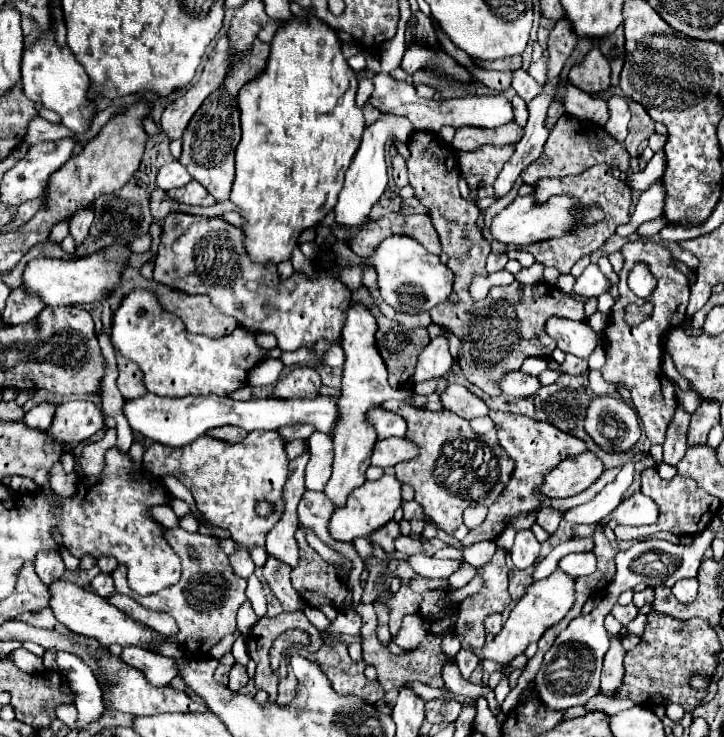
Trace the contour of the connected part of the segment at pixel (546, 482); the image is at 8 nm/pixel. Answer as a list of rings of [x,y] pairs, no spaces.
[[[583,452],[579,456],[569,456],[543,478],[535,494],[547,498],[569,498],[589,488],[601,472],[603,464],[595,454]]]

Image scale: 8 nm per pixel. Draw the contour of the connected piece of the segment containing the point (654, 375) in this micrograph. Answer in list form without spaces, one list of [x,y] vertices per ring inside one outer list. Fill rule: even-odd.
[[[649,238],[631,240],[621,248],[621,254],[623,254],[625,262],[623,262],[623,270],[619,272],[619,284],[617,284],[620,295],[611,310],[611,326],[605,328],[607,362],[601,368],[601,372],[607,382],[623,382],[629,388],[633,406],[643,422],[647,438],[651,440],[651,444],[663,444],[665,430],[667,430],[667,426],[675,414],[675,408],[677,408],[675,388],[661,374],[663,334],[669,332],[673,326],[681,326],[685,322],[685,308],[687,308],[687,300],[689,300],[689,280],[683,272],[679,272],[673,266],[671,250],[659,240],[649,240]],[[635,258],[643,258],[643,262],[649,266],[651,274],[657,278],[657,288],[647,300],[633,296],[633,292],[627,286],[627,274],[635,266]],[[631,302],[637,302],[637,304],[653,302],[653,306],[655,306],[653,314],[643,324],[639,324],[635,328],[629,328],[629,324],[625,322],[625,308]]]

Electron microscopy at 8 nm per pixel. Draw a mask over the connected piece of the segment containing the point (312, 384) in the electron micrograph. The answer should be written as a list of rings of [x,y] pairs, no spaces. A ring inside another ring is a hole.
[[[291,370],[281,382],[275,384],[271,398],[315,398],[321,388],[321,378],[315,370]]]

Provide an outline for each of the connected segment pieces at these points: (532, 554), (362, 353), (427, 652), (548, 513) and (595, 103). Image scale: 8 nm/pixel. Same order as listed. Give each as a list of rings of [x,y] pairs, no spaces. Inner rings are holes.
[[[531,530],[517,532],[509,554],[517,568],[529,568],[531,564],[535,564],[537,556],[539,556],[539,542],[533,536],[533,532]]]
[[[351,300],[341,330],[341,348],[345,352],[345,364],[343,364],[341,396],[337,400],[339,418],[335,422],[335,432],[333,432],[335,462],[333,462],[331,480],[325,488],[325,494],[333,500],[335,506],[343,506],[347,496],[365,482],[365,470],[369,468],[369,458],[377,442],[375,428],[367,424],[367,412],[379,406],[383,400],[394,399],[409,403],[413,397],[413,390],[397,390],[389,386],[387,368],[377,350],[375,332],[377,332],[377,322],[371,314],[371,308]]]
[[[361,602],[357,606],[353,606],[353,610],[361,616],[363,624],[361,624],[361,636],[363,636],[363,642],[361,642],[361,648],[363,648],[363,660],[365,664],[373,664],[377,668],[377,680],[379,684],[385,688],[385,690],[391,690],[391,688],[397,688],[397,686],[403,686],[407,682],[413,682],[413,680],[419,680],[431,688],[443,688],[445,682],[441,678],[441,670],[443,666],[451,660],[449,656],[443,654],[441,650],[441,638],[439,634],[427,634],[425,640],[417,646],[417,650],[411,650],[411,652],[405,652],[405,654],[391,654],[385,646],[379,644],[377,640],[377,634],[375,634],[375,628],[377,628],[377,614],[373,610],[373,604],[369,602]]]
[[[543,508],[539,514],[537,514],[537,524],[547,532],[547,534],[553,534],[557,530],[561,522],[561,512],[559,510],[553,510],[553,508]]]
[[[573,84],[563,88],[563,104],[565,112],[579,120],[591,120],[599,126],[605,126],[609,120],[607,102],[601,96],[587,96],[585,92],[579,92]]]

